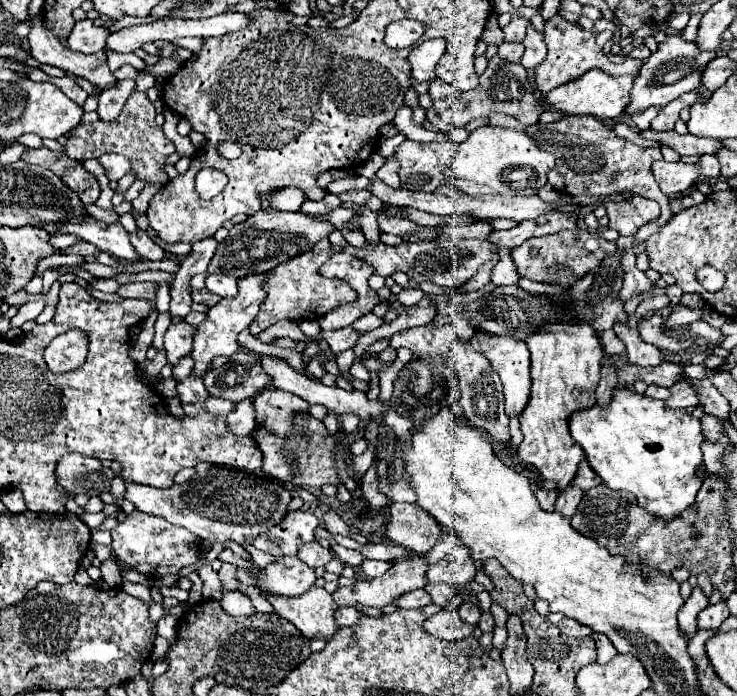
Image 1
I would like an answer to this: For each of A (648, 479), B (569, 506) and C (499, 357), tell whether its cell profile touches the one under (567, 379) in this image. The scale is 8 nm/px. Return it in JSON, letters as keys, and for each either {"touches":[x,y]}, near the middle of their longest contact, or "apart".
{"A":{"touches":[570,433]},"B":{"touches":[565,488]},"C":{"touches":[530,377]}}

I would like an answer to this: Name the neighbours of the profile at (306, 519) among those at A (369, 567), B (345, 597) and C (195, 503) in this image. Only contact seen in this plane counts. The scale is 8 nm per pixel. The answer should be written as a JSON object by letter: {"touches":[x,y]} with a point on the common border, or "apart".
{"A":"apart","B":"apart","C":{"touches":[271,527]}}

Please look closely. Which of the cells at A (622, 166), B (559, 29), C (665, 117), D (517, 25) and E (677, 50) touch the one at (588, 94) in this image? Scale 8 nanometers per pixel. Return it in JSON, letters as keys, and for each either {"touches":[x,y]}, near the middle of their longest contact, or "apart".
{"A":{"touches":[588,115]},"B":{"touches":[586,73]},"C":"apart","D":"apart","E":{"touches":[628,94]}}

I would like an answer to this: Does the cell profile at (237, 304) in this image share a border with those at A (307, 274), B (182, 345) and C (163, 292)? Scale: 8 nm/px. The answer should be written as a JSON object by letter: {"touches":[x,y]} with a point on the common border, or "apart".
{"A":{"touches":[261,302]},"B":{"touches":[192,340]},"C":"apart"}

